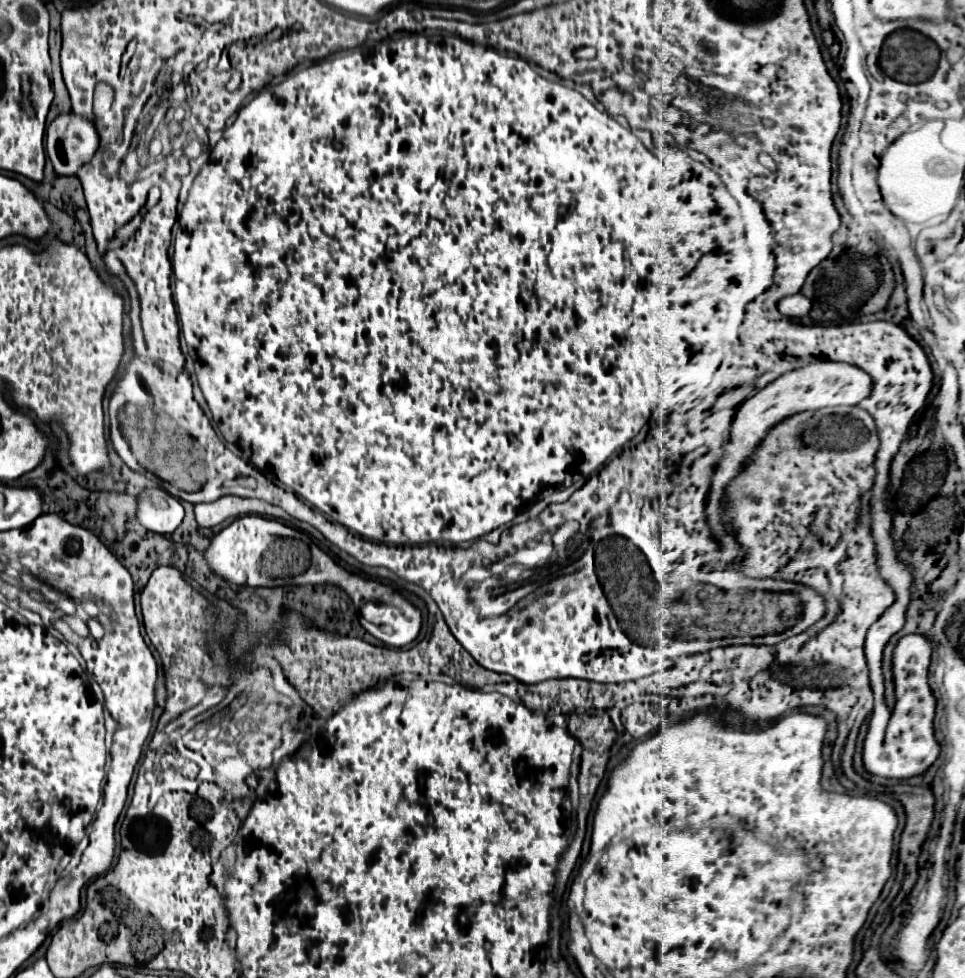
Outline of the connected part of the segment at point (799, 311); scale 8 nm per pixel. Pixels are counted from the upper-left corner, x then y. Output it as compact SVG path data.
M800 294L786 296L778 302L778 312L786 318L802 318L808 314L808 308L812 308L812 300L808 300L806 296L800 296Z

